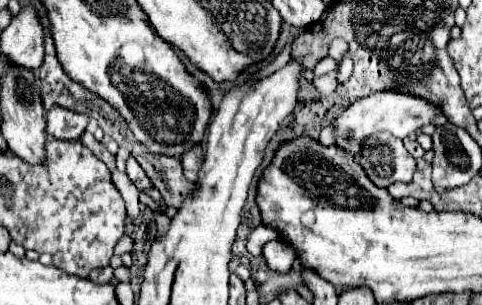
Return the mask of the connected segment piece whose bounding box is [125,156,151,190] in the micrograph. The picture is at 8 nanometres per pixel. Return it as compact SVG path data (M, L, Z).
M131 156L127 160L127 168L125 168L129 180L139 188L139 190L145 190L145 188L151 188L151 180L143 174L143 168L137 164L137 160Z

